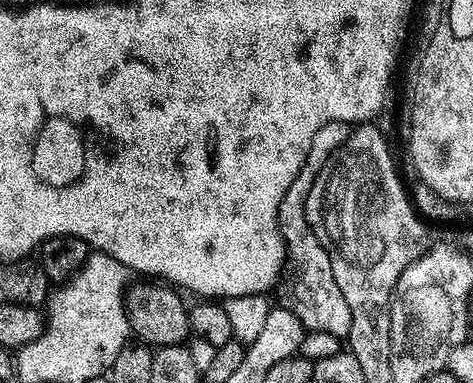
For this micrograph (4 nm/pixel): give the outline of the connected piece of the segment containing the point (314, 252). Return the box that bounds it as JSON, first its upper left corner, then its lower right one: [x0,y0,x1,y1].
[278,121,350,340]

